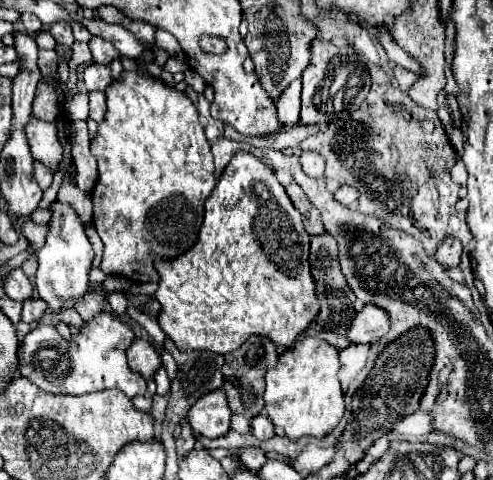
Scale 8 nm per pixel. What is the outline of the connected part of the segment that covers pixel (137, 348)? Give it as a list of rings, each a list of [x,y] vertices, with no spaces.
[[[137,339],[129,349],[127,349],[127,359],[129,359],[129,367],[131,371],[143,375],[143,379],[153,379],[155,373],[161,367],[161,357],[159,353],[153,349],[153,345],[149,341],[141,341]]]

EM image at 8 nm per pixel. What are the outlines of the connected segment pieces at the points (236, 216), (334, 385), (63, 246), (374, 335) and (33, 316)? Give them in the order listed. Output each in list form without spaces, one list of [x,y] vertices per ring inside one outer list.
[[[239,151],[235,155],[235,159],[231,159],[231,163],[225,167],[223,175],[219,177],[211,197],[205,201],[205,221],[197,239],[197,245],[191,247],[191,251],[175,257],[175,259],[157,259],[155,261],[155,269],[161,275],[159,281],[159,289],[155,293],[155,299],[161,303],[161,315],[159,315],[159,325],[165,331],[167,337],[171,337],[175,341],[175,345],[181,351],[189,351],[189,349],[209,349],[213,353],[229,353],[235,351],[239,345],[245,343],[245,339],[249,339],[251,335],[263,335],[267,339],[271,339],[275,345],[283,345],[283,347],[293,347],[295,339],[309,327],[309,323],[317,317],[319,313],[319,301],[315,297],[315,281],[309,269],[309,233],[303,229],[303,221],[301,221],[301,213],[293,207],[289,195],[285,193],[283,185],[277,181],[275,173],[263,165],[257,157],[253,157],[247,151]]]
[[[309,335],[301,339],[293,349],[285,351],[277,365],[267,371],[265,381],[265,413],[271,423],[281,429],[291,441],[297,441],[305,435],[309,437],[325,437],[329,435],[341,421],[345,413],[343,391],[337,379],[339,371],[339,351],[331,347],[319,335]]]
[[[59,201],[51,203],[51,219],[45,245],[37,251],[39,269],[35,275],[35,285],[39,297],[49,303],[49,311],[59,311],[73,307],[77,299],[81,299],[89,291],[89,269],[93,261],[93,247],[85,235],[85,225],[79,219],[77,211],[71,205],[63,205]]]
[[[365,305],[351,321],[347,339],[351,343],[377,343],[389,331],[387,311],[375,305]]]
[[[27,299],[23,303],[23,321],[25,323],[35,323],[43,317],[43,313],[47,311],[47,303],[43,303],[41,299]]]

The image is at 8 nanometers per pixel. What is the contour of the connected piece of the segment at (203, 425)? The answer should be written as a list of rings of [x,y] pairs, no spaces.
[[[221,389],[211,391],[203,395],[199,401],[195,401],[187,415],[191,429],[207,439],[225,435],[229,431],[229,419],[231,419],[231,409]]]

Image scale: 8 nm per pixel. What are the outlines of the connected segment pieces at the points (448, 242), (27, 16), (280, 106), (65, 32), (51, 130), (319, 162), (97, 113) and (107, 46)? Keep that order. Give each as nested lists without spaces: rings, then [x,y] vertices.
[[[445,237],[439,247],[437,247],[437,253],[435,253],[435,259],[445,267],[445,269],[451,269],[451,267],[457,267],[459,265],[459,257],[461,257],[461,241],[455,239],[455,237]]]
[[[23,13],[21,21],[23,21],[23,25],[25,25],[25,29],[27,29],[29,35],[37,35],[43,29],[43,23],[35,15],[31,15],[31,13]]]
[[[293,81],[289,83],[289,87],[283,91],[276,102],[277,115],[279,119],[283,119],[281,123],[287,125],[287,123],[293,123],[299,119],[299,97],[301,97],[301,81]]]
[[[55,23],[51,25],[51,35],[55,37],[55,41],[59,45],[65,45],[65,47],[71,47],[75,37],[71,35],[71,25],[69,23]]]
[[[31,119],[25,127],[25,133],[29,137],[33,159],[43,161],[51,171],[57,171],[57,165],[63,159],[63,147],[57,137],[57,125]]]
[[[311,151],[301,153],[301,165],[303,165],[303,171],[313,179],[323,177],[325,173],[325,159],[319,153],[311,153]]]
[[[101,91],[89,93],[89,107],[91,107],[89,117],[95,119],[97,123],[103,121],[103,115],[105,115],[105,93],[101,93]]]
[[[97,35],[89,41],[89,47],[91,47],[91,53],[93,53],[93,61],[99,63],[99,65],[109,65],[113,59],[121,59],[115,45],[107,39],[97,37]]]

